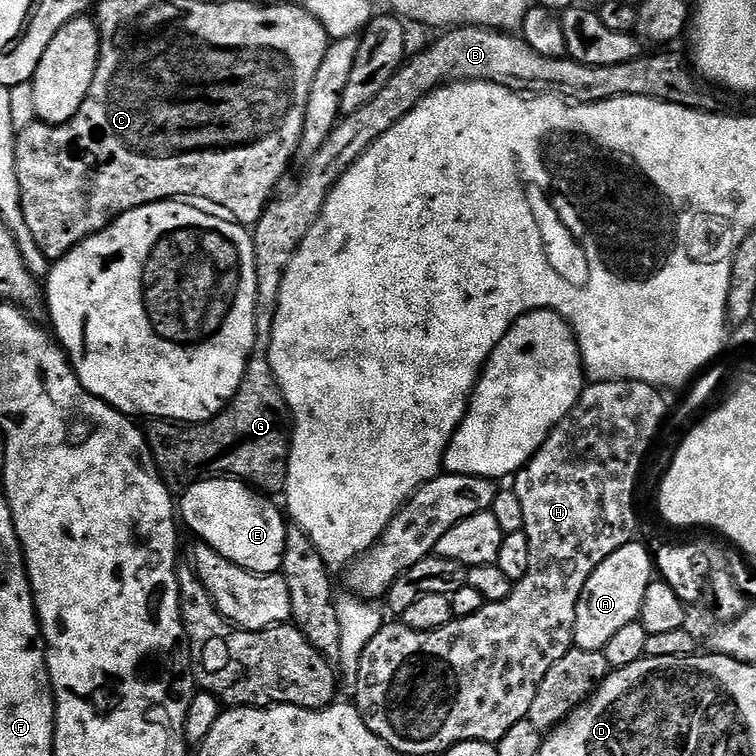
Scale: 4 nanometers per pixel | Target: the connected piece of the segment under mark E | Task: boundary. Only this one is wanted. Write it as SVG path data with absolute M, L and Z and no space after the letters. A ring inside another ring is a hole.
M205 478L197 480L189 488L183 489L178 500L178 516L190 531L196 535L197 541L209 544L222 558L234 562L234 566L245 568L255 576L274 576L279 573L282 566L282 554L284 553L285 538L289 525L284 524L286 516L271 504L267 495L261 494L257 489L247 485L242 480L231 478Z

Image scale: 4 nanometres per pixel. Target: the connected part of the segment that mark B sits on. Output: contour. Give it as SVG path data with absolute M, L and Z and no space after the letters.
M453 27L448 30L445 36L438 37L436 44L422 49L417 56L409 55L394 74L394 78L390 78L390 82L386 82L384 89L374 97L374 102L366 102L366 106L362 106L362 110L347 113L336 121L336 129L332 131L330 138L326 138L326 142L322 142L321 148L315 154L307 157L305 164L308 165L305 166L304 173L284 193L281 191L279 195L269 200L262 218L251 229L252 245L254 246L254 274L256 275L256 313L254 314L252 352L260 352L260 356L268 356L282 278L286 274L292 256L298 250L302 238L306 236L310 226L316 223L326 198L332 193L332 187L342 178L342 174L346 174L346 170L350 170L350 166L354 166L354 162L358 162L358 158L362 158L364 151L378 137L391 130L399 120L406 118L406 114L410 110L414 110L414 106L421 104L424 97L435 92L437 88L443 88L445 84L455 84L462 80L488 80L491 84L506 86L512 92L554 96L573 104L597 104L619 96L637 96L638 98L654 98L658 102L667 104L681 104L687 108L699 108L702 112L717 111L715 96L717 93L703 79L694 75L693 69L686 63L685 57L683 60L682 57L675 56L672 50L653 52L656 52L653 56L641 54L630 58L630 62L614 62L614 66L586 66L567 55L546 58L546 54L538 54L538 50L532 49L520 34L490 28Z

